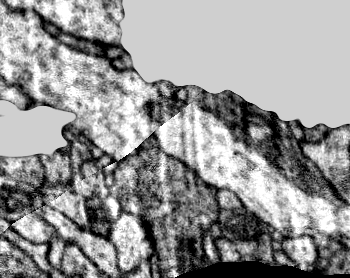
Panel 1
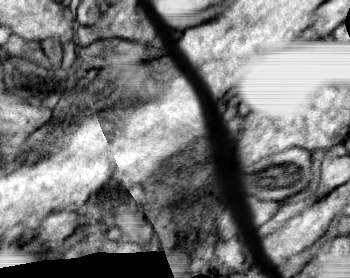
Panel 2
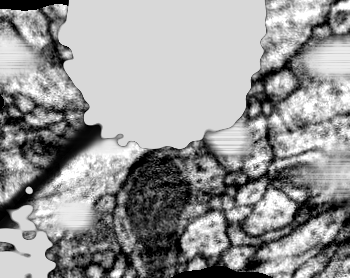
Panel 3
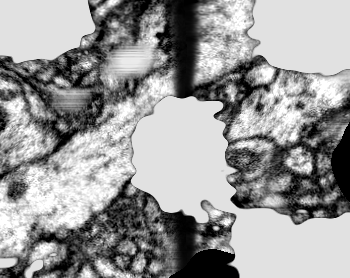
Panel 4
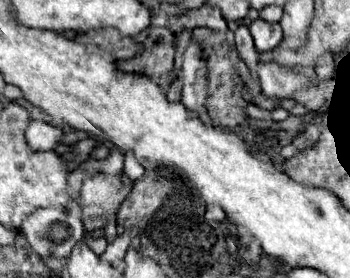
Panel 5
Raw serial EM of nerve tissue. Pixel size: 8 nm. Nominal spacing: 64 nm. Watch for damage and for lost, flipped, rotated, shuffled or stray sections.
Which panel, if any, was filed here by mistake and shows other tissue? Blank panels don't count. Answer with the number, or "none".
none

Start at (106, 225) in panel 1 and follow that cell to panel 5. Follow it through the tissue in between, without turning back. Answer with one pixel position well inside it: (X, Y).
(117, 250)

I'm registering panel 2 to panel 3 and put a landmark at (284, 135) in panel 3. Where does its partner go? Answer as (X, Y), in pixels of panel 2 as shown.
(255, 136)

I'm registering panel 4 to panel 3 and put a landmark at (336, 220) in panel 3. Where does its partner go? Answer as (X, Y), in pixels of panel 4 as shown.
(285, 207)

